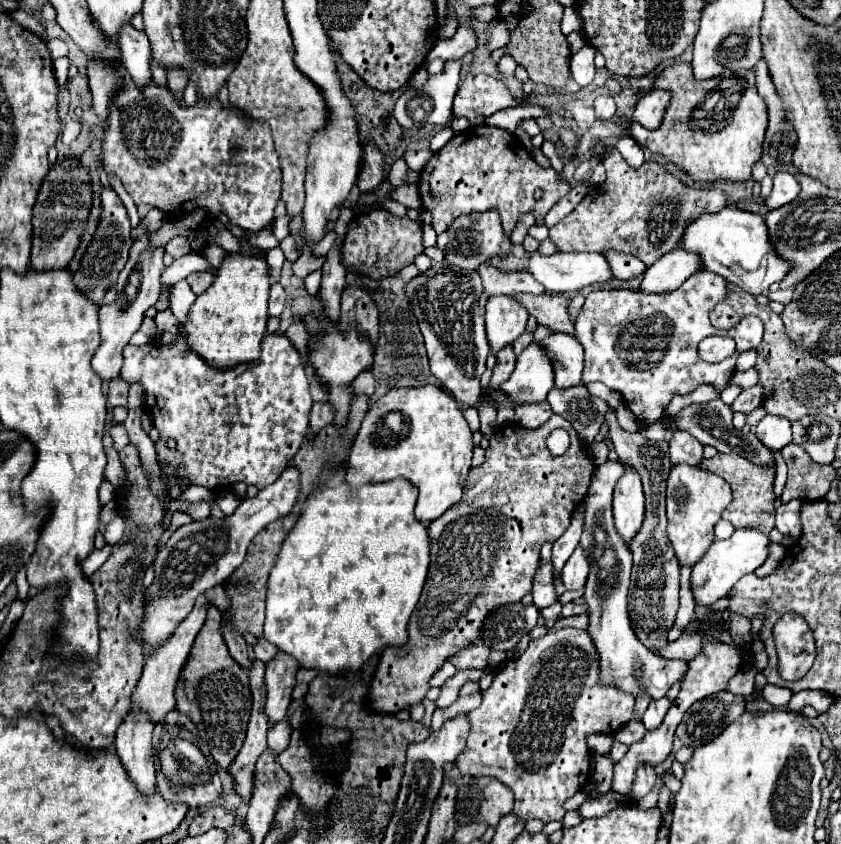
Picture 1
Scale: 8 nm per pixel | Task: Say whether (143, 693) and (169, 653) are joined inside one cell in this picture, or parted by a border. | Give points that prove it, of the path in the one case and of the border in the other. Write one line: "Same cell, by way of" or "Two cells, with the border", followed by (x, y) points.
Same cell, by way of (162, 678)

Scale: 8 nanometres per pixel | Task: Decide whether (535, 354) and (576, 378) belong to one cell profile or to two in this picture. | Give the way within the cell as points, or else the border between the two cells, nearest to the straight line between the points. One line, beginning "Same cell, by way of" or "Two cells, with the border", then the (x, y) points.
Two cells, with the border (540, 343), (543, 347), (545, 347), (548, 356), (550, 357), (551, 363), (554, 364), (555, 387)

